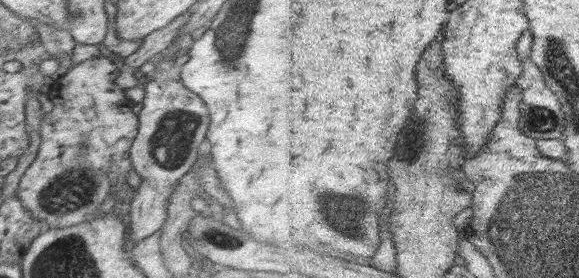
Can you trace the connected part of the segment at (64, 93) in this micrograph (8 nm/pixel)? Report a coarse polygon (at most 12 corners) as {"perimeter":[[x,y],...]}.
{"perimeter":[[101,53],[48,93],[16,191],[45,228],[94,219],[126,175],[139,118]]}

